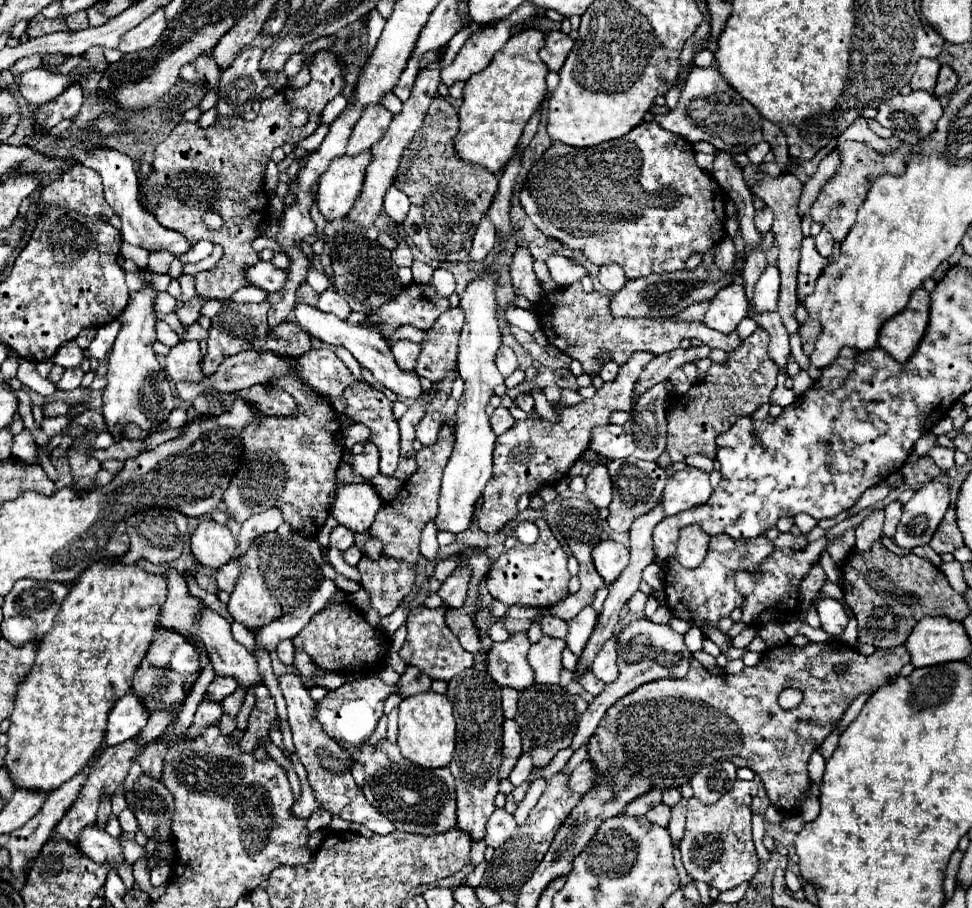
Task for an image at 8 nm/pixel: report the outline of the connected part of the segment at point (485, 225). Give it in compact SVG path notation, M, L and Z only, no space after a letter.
M482 216L480 224L478 224L478 230L474 234L474 244L472 244L472 250L470 250L470 258L476 260L476 262L486 258L486 254L494 248L494 242L496 242L496 228L492 226L488 216Z

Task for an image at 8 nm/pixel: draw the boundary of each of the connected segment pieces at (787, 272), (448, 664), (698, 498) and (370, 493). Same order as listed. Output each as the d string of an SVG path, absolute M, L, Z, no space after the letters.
M780 174L778 178L762 176L754 186L750 186L750 192L758 196L772 212L774 212L774 224L772 232L776 236L776 246L780 250L778 256L778 270L782 276L780 284L780 300L778 300L778 314L782 316L784 326L788 328L790 334L798 332L798 322L796 322L796 306L798 306L798 296L796 296L796 276L798 276L798 262L800 262L800 244L802 244L802 230L800 230L800 216L798 216L798 198L802 192L802 182L794 174Z
M416 608L412 610L406 620L407 637L402 650L400 650L400 656L407 665L420 668L432 680L450 682L454 676L458 676L460 672L470 668L474 658L470 652L466 652L460 646L458 636L448 628L444 616L446 616L444 608L438 608L438 610Z
M684 468L682 472L674 474L672 480L668 480L662 504L666 516L674 516L678 512L690 510L698 506L698 502L706 502L712 494L712 486L708 480L708 474L698 468Z
M338 484L330 514L338 520L338 524L350 528L352 532L366 532L380 506L382 500L372 484Z

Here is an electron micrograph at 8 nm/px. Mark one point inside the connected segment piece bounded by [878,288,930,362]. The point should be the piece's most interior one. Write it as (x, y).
(902, 334)

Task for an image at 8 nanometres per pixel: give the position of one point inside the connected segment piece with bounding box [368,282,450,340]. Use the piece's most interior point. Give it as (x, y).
(419, 305)

